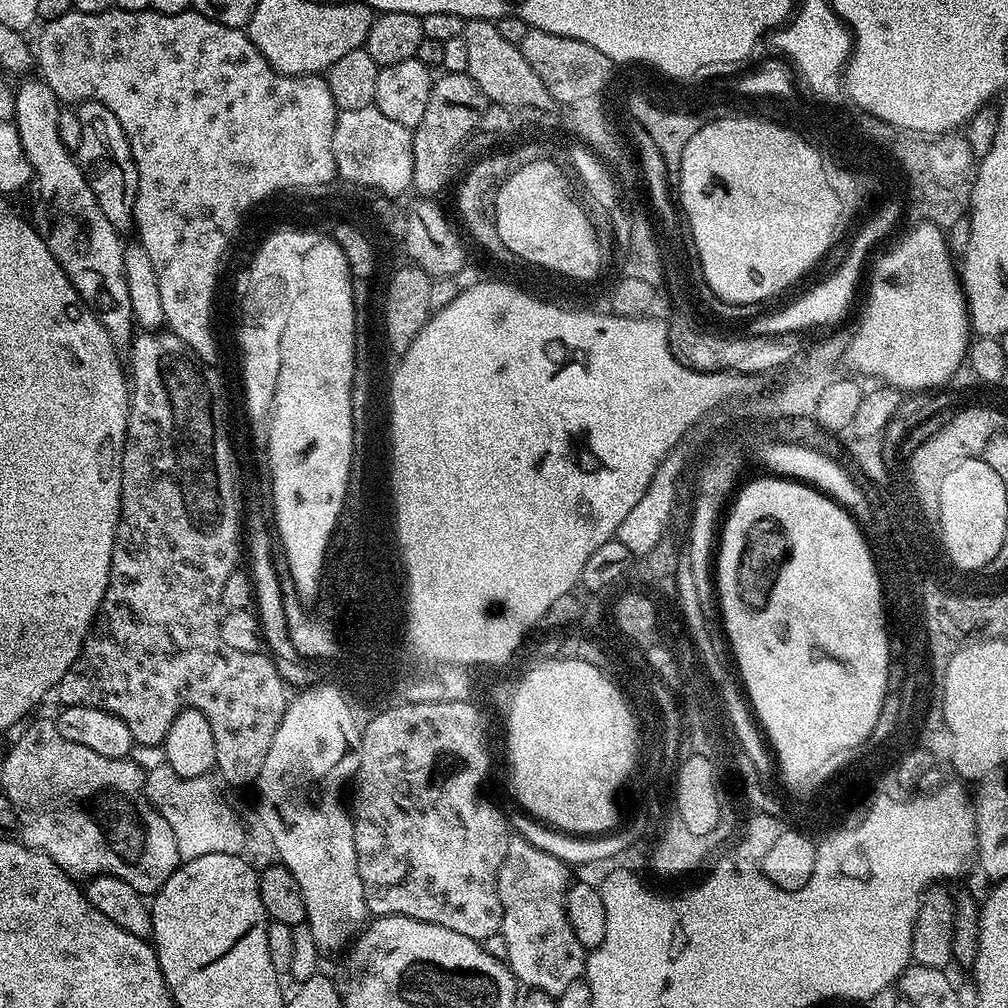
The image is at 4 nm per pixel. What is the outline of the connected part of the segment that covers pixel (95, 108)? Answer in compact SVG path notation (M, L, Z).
M97 100L79 101L74 111L78 114L78 122L82 122L82 142L74 149L82 174L90 182L90 190L94 190L94 198L98 198L98 206L102 206L102 214L106 214L106 222L110 222L110 226L114 226L121 234L131 233L136 219L134 206L138 198L138 170L130 150L130 142L122 130L122 122L118 122L114 110L102 106L102 102Z

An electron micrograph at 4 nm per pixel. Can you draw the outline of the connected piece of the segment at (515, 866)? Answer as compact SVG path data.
M513 835L509 839L506 846L506 858L498 870L498 898L502 902L502 926L500 927L499 935L506 938L506 963L508 969L512 971L513 976L525 989L545 992L554 997L560 996L562 990L566 990L566 986L570 986L570 982L581 979L586 972L586 950L582 946L582 942L578 942L578 938L574 938L574 930L570 930L570 918L566 918L566 894L570 883L568 872L570 872L569 865L565 864L564 861L554 858L554 854L546 854L546 850L538 850L538 846L534 846L529 840L523 840L518 835Z

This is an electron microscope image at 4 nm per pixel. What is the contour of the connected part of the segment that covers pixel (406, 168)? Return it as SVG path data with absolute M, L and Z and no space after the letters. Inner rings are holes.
M375 108L340 112L334 126L334 156L336 171L341 181L349 180L362 188L400 198L413 187L414 146L413 129L386 118Z

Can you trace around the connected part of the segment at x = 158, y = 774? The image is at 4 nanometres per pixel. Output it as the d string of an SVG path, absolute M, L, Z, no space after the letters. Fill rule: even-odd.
M167 766L147 773L146 795L162 818L170 822L181 861L202 858L202 854L240 854L245 851L244 828L212 779L211 775L182 778Z

